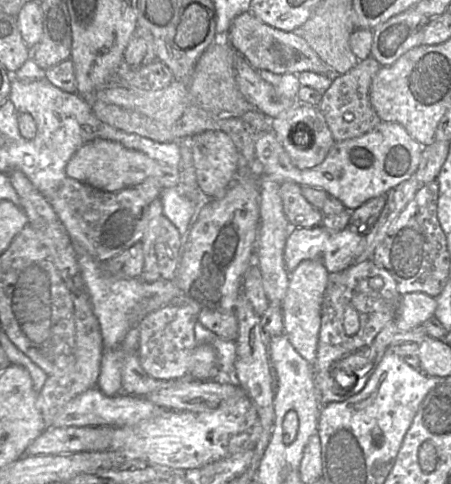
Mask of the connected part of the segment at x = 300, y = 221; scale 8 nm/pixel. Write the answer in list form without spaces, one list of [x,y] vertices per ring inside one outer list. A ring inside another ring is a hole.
[[[289,181],[281,183],[279,195],[291,228],[314,228],[321,224],[323,213],[303,197],[299,184]]]

